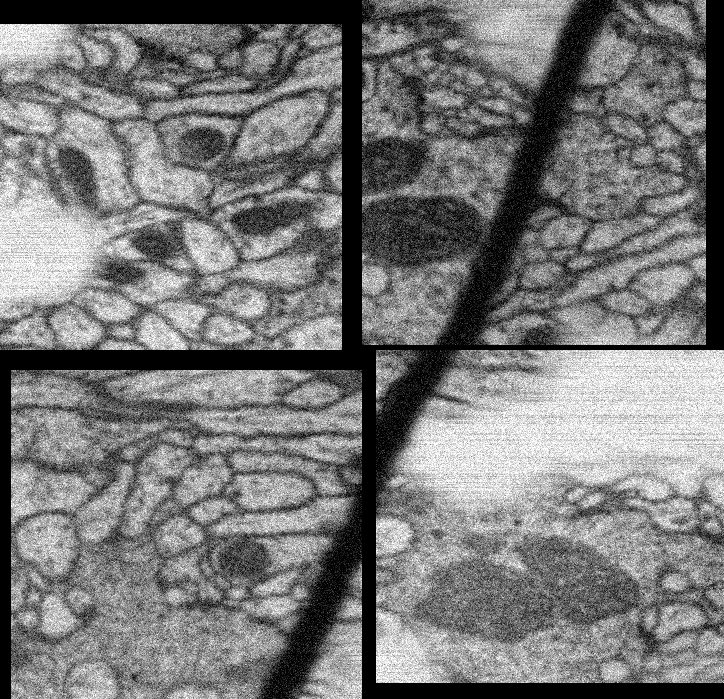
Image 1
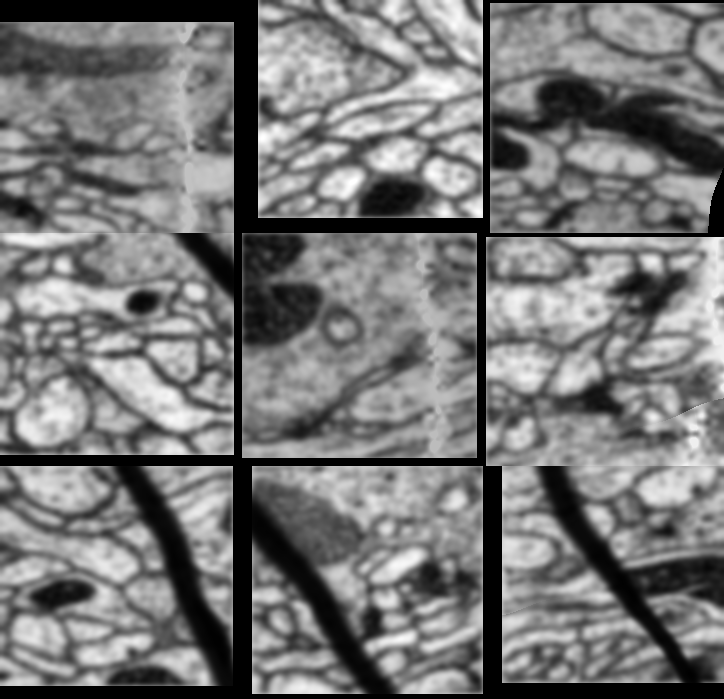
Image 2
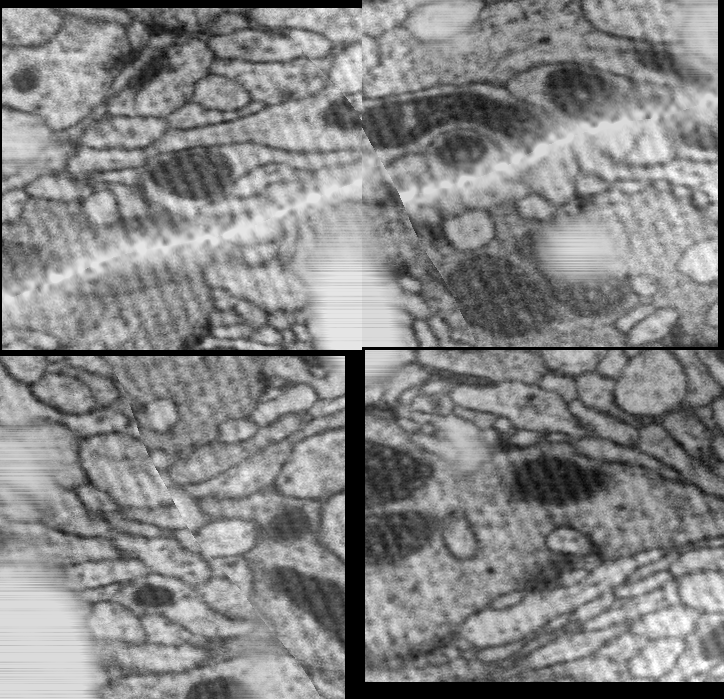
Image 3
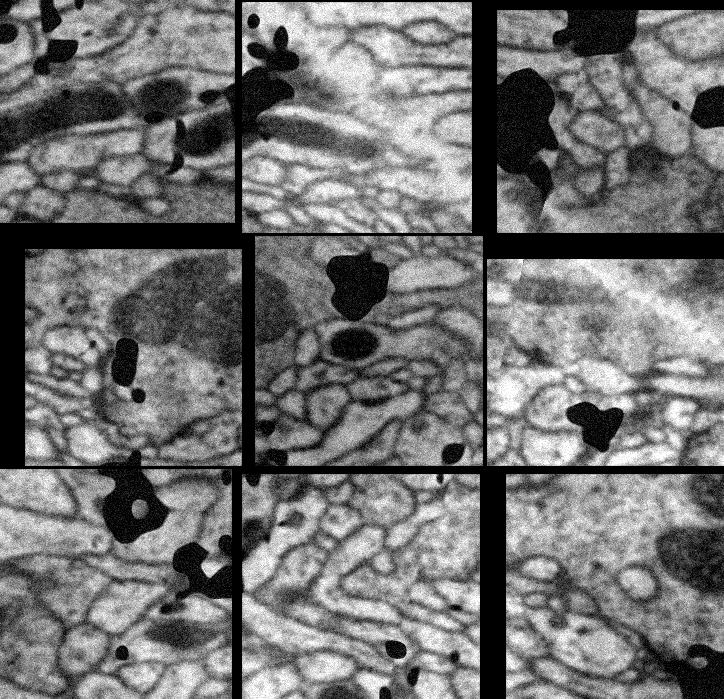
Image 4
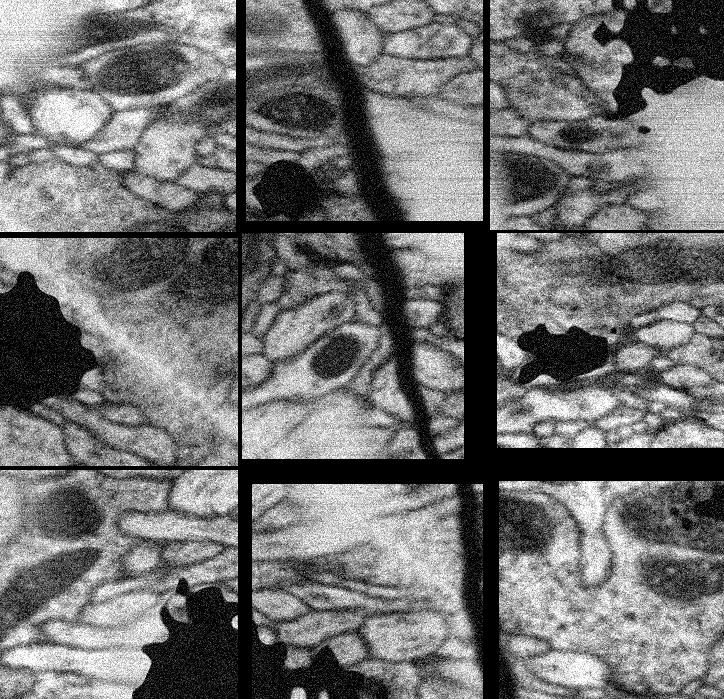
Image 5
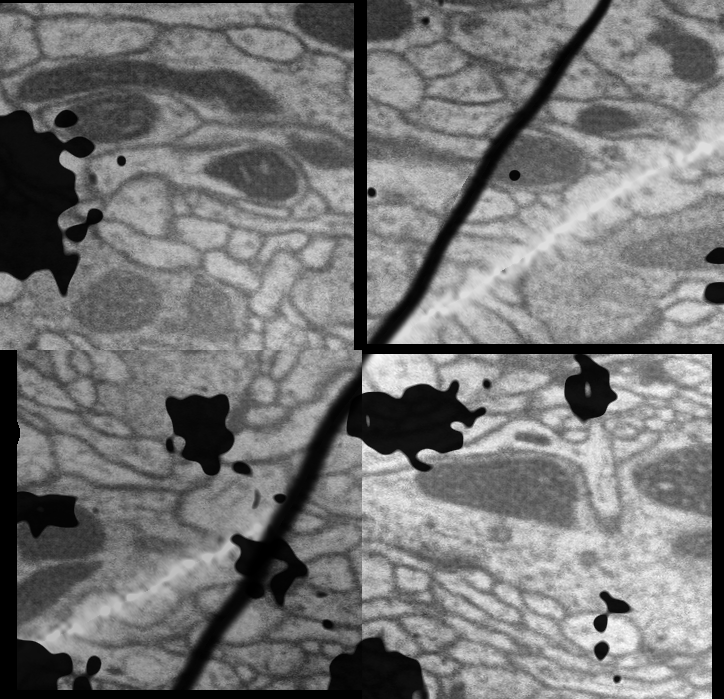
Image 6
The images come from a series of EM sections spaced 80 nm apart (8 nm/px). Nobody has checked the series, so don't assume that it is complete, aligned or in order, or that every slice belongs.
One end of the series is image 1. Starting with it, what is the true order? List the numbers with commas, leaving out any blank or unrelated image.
1, 4, 2, 3, 5, 6

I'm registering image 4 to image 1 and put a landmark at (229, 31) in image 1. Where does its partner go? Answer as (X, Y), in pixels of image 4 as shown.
(119, 409)

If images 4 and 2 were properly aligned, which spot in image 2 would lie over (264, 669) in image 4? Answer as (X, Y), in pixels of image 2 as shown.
(468, 164)

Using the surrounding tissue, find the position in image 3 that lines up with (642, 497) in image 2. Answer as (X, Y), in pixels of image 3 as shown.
(410, 28)

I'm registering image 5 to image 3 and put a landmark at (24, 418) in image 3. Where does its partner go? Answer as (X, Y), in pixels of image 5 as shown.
(286, 404)

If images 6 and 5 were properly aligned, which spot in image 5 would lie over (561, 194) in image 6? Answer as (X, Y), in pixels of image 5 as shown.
(542, 211)

